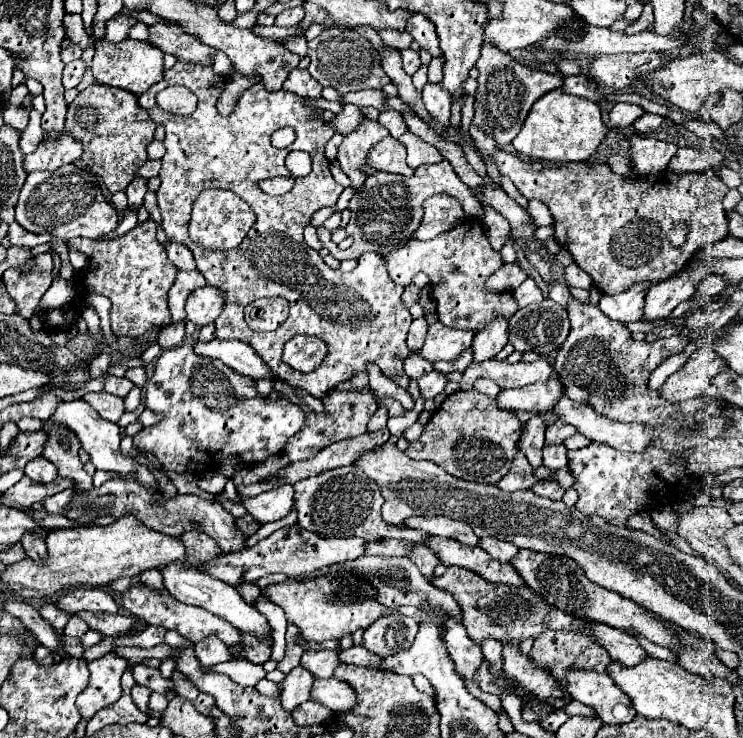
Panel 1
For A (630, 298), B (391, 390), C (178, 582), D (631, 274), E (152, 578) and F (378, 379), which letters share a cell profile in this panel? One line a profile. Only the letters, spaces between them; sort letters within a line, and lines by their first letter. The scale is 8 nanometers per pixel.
A
B F
C
D
E

